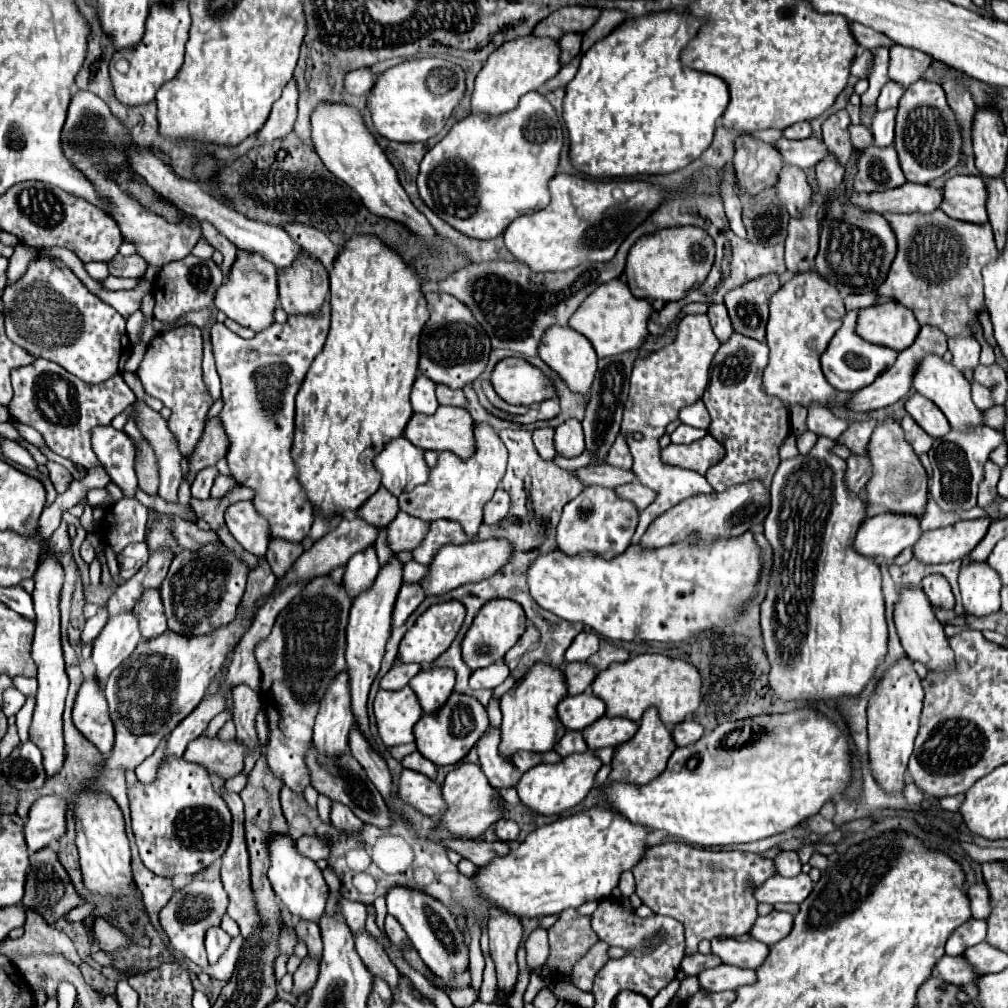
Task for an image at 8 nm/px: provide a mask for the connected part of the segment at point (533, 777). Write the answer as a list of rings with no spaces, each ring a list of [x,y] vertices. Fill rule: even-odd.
[[[591,751],[569,755],[569,757],[561,759],[561,763],[535,765],[533,769],[529,769],[527,773],[521,775],[515,789],[517,789],[521,803],[525,807],[529,807],[531,811],[535,811],[539,815],[547,815],[547,817],[561,815],[563,811],[579,805],[585,799],[585,795],[593,787],[595,773],[599,771],[599,767],[601,767],[601,761]]]

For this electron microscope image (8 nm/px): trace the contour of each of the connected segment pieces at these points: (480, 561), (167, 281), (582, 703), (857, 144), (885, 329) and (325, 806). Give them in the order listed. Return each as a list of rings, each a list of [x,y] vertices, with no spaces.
[[[485,539],[485,541],[471,541],[465,545],[445,545],[431,561],[429,575],[421,581],[421,585],[427,595],[441,595],[459,585],[471,581],[483,581],[495,575],[495,571],[499,571],[503,565],[511,561],[511,555],[513,555],[513,547],[505,539]]]
[[[187,255],[185,259],[179,261],[171,261],[167,263],[159,277],[153,283],[153,297],[157,301],[153,315],[159,321],[165,321],[167,327],[173,327],[173,321],[189,311],[199,311],[205,309],[213,303],[213,295],[217,291],[217,287],[223,283],[223,273],[219,269],[219,265],[215,265],[213,259],[199,259],[195,255]]]
[[[585,691],[575,697],[567,695],[557,705],[557,715],[559,715],[559,721],[565,725],[565,729],[583,731],[587,725],[595,723],[595,719],[605,715],[605,705],[593,693]]]
[[[851,125],[849,133],[851,133],[851,143],[853,143],[855,149],[861,151],[863,147],[873,145],[873,135],[871,135],[869,127],[865,127],[865,125]]]
[[[887,301],[859,309],[857,313],[857,335],[869,343],[903,351],[915,341],[917,333],[919,323],[913,311],[901,303]]]
[[[319,794],[318,801],[317,801],[317,807],[318,807],[318,813],[319,817],[324,823],[330,824],[330,810],[331,810],[331,803],[332,801],[325,796],[324,794]]]

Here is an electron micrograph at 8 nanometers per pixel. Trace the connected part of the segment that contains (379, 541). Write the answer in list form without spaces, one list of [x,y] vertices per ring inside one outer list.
[[[377,527],[377,531],[379,531],[379,534],[375,541],[375,549],[379,558],[380,566],[383,567],[383,563],[390,561],[392,551],[389,549],[389,543],[387,543],[387,527]]]

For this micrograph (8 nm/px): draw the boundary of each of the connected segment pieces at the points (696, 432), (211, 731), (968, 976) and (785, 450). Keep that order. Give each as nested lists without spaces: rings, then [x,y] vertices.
[[[679,425],[671,433],[671,443],[691,443],[691,441],[701,439],[705,433],[707,431],[703,431],[703,429],[695,429],[695,427],[689,427],[689,425]]]
[[[227,711],[221,712],[210,721],[207,730],[203,732],[203,735],[206,737],[215,737],[223,725],[231,718],[231,715]]]
[[[943,955],[935,967],[935,975],[947,983],[957,983],[957,985],[967,985],[971,983],[971,979],[979,977],[975,975],[975,971],[971,971],[971,963],[967,963],[963,955],[957,955],[957,957]]]
[[[789,434],[787,438],[789,439],[785,439],[781,445],[782,447],[779,449],[779,456],[781,460],[789,459],[799,454],[799,451],[796,447],[796,439],[794,439],[796,438],[795,435]]]

